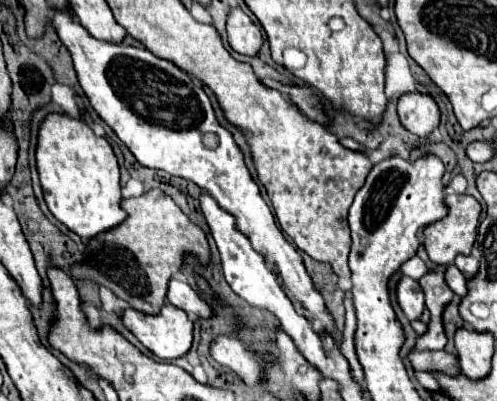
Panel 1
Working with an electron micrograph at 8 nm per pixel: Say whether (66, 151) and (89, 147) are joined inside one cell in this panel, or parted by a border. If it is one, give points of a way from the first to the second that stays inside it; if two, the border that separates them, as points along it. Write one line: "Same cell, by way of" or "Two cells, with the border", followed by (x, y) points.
Same cell, by way of (78, 146)

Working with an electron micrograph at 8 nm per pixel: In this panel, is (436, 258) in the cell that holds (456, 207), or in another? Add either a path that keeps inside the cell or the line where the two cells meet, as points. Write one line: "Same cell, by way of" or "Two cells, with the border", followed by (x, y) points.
Same cell, by way of (448, 234)

